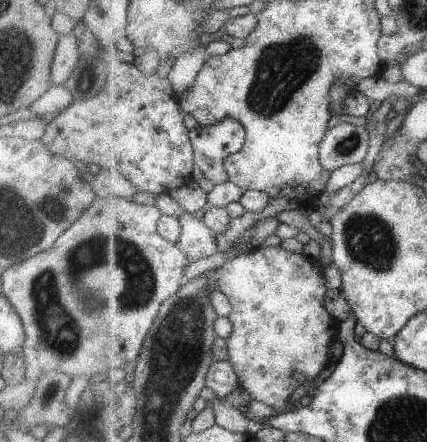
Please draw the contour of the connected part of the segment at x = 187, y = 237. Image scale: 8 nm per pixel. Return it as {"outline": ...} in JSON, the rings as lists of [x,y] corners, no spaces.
{"outline":[[[185,212],[178,216],[181,222],[181,238],[179,248],[185,250],[189,256],[189,262],[207,258],[217,251],[217,236],[215,232],[205,224],[203,218],[195,218],[195,215]]]}

